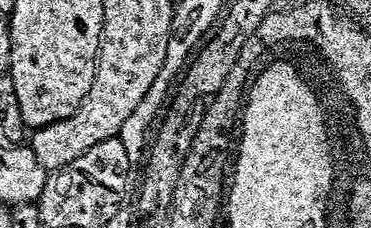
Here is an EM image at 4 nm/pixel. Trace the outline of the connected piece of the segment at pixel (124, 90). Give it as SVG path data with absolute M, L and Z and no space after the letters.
M102 26L102 46L98 49L94 83L80 108L76 108L72 116L39 126L29 135L28 145L47 171L67 166L76 156L84 156L88 148L100 144L100 140L121 135L124 120L132 116L138 98L160 70L163 36L168 29L167 26Z

